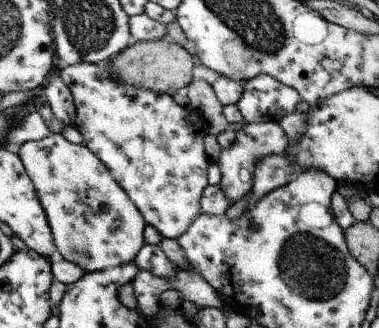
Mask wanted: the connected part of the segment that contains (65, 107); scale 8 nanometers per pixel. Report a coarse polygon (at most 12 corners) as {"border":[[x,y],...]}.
{"border":[[60,68],[39,90],[56,119],[73,125],[76,106]]}

